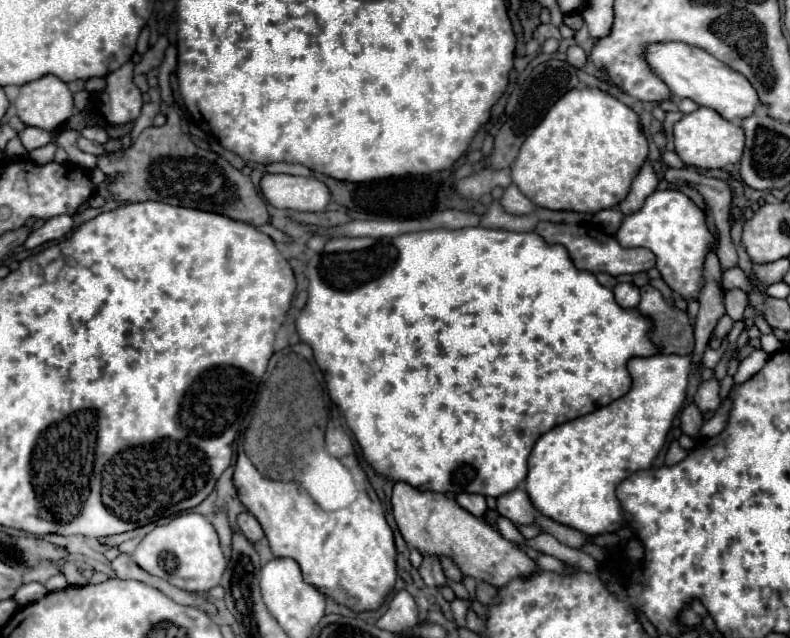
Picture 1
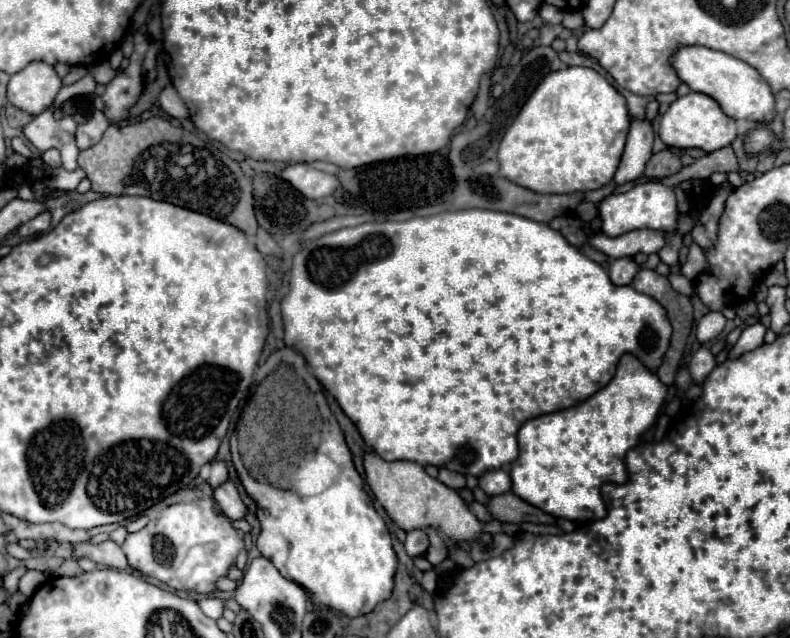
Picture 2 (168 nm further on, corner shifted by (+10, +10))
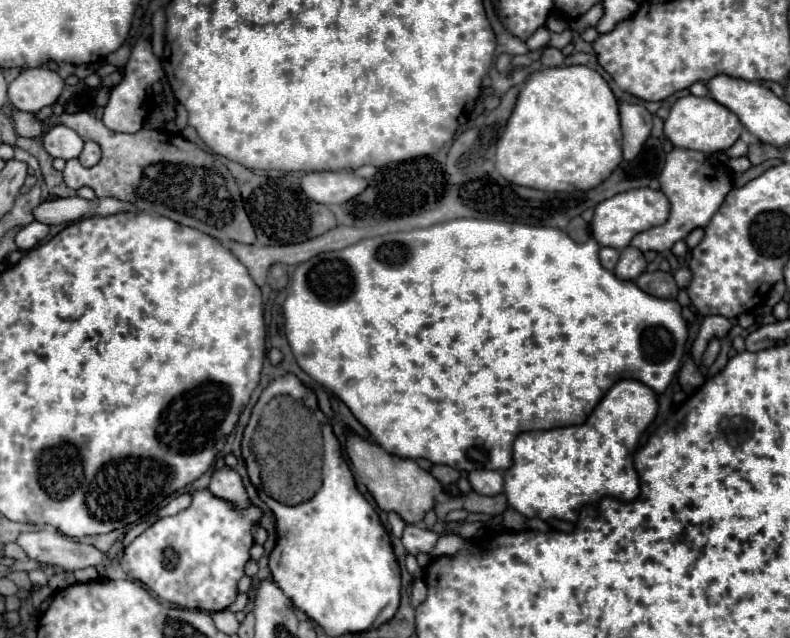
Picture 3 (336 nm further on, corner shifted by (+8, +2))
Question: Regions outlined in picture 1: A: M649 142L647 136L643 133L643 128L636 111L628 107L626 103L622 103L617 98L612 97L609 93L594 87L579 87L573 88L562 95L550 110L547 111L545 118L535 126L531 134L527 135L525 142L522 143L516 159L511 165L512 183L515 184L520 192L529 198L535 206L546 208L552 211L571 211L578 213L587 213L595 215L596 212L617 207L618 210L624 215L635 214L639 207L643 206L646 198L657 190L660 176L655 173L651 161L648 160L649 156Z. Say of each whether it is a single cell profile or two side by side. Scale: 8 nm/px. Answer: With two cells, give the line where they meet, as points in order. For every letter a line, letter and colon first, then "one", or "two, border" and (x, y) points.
A: two, border (647, 159), (633, 177), (629, 191), (617, 207)

